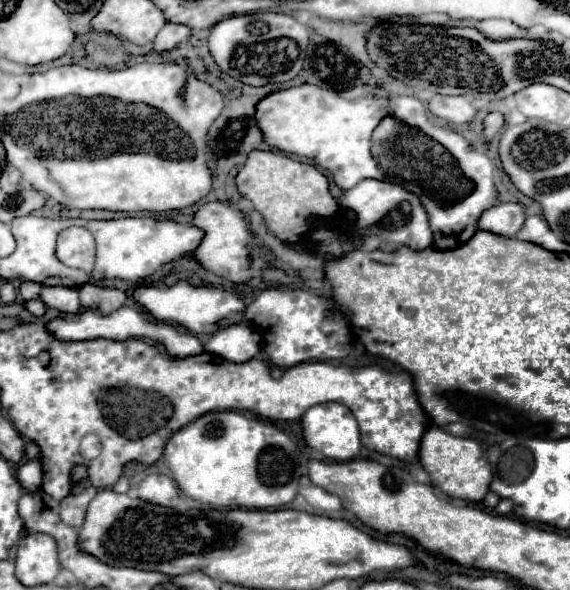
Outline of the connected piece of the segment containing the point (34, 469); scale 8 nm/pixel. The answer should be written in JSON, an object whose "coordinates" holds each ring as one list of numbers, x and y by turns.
{"coordinates":[[32,460,22,464,18,468,18,480,20,480,24,490,28,490,28,492,38,490,40,484,42,484,42,468,40,468,40,464,32,462]]}

